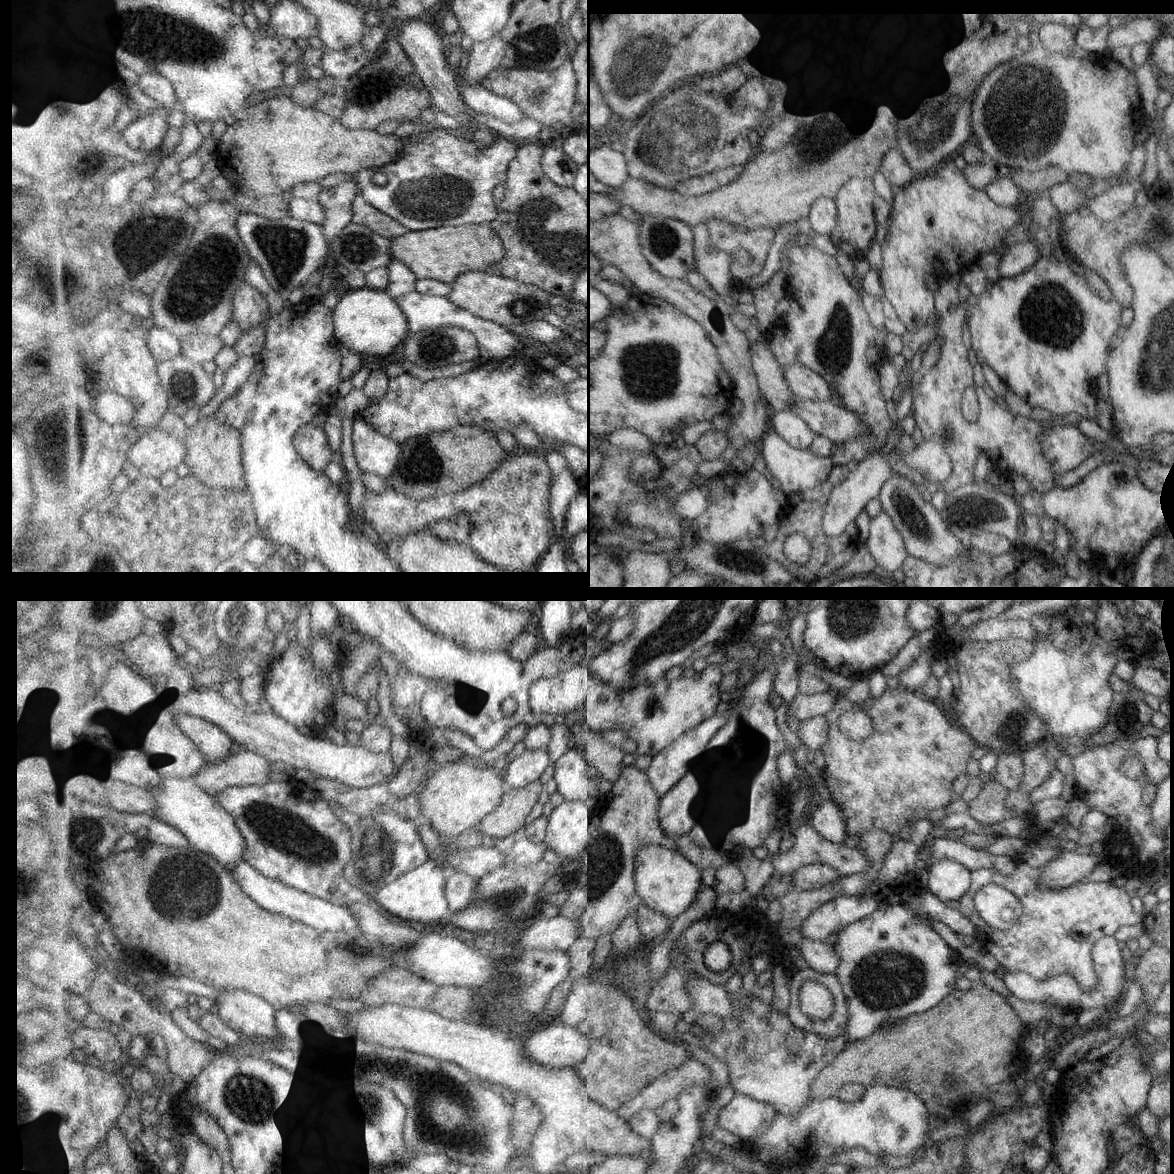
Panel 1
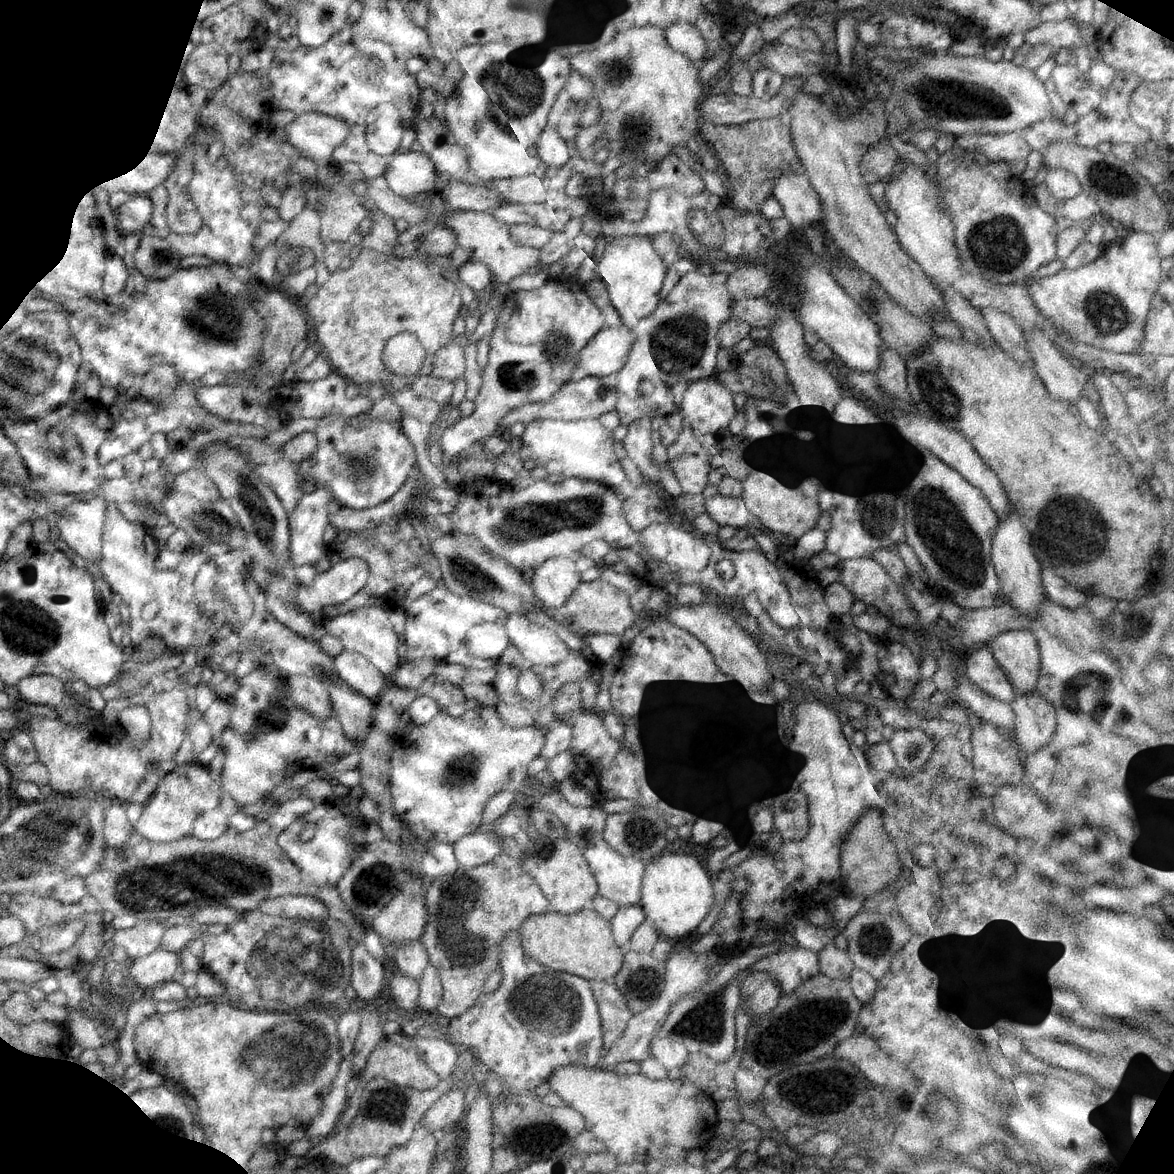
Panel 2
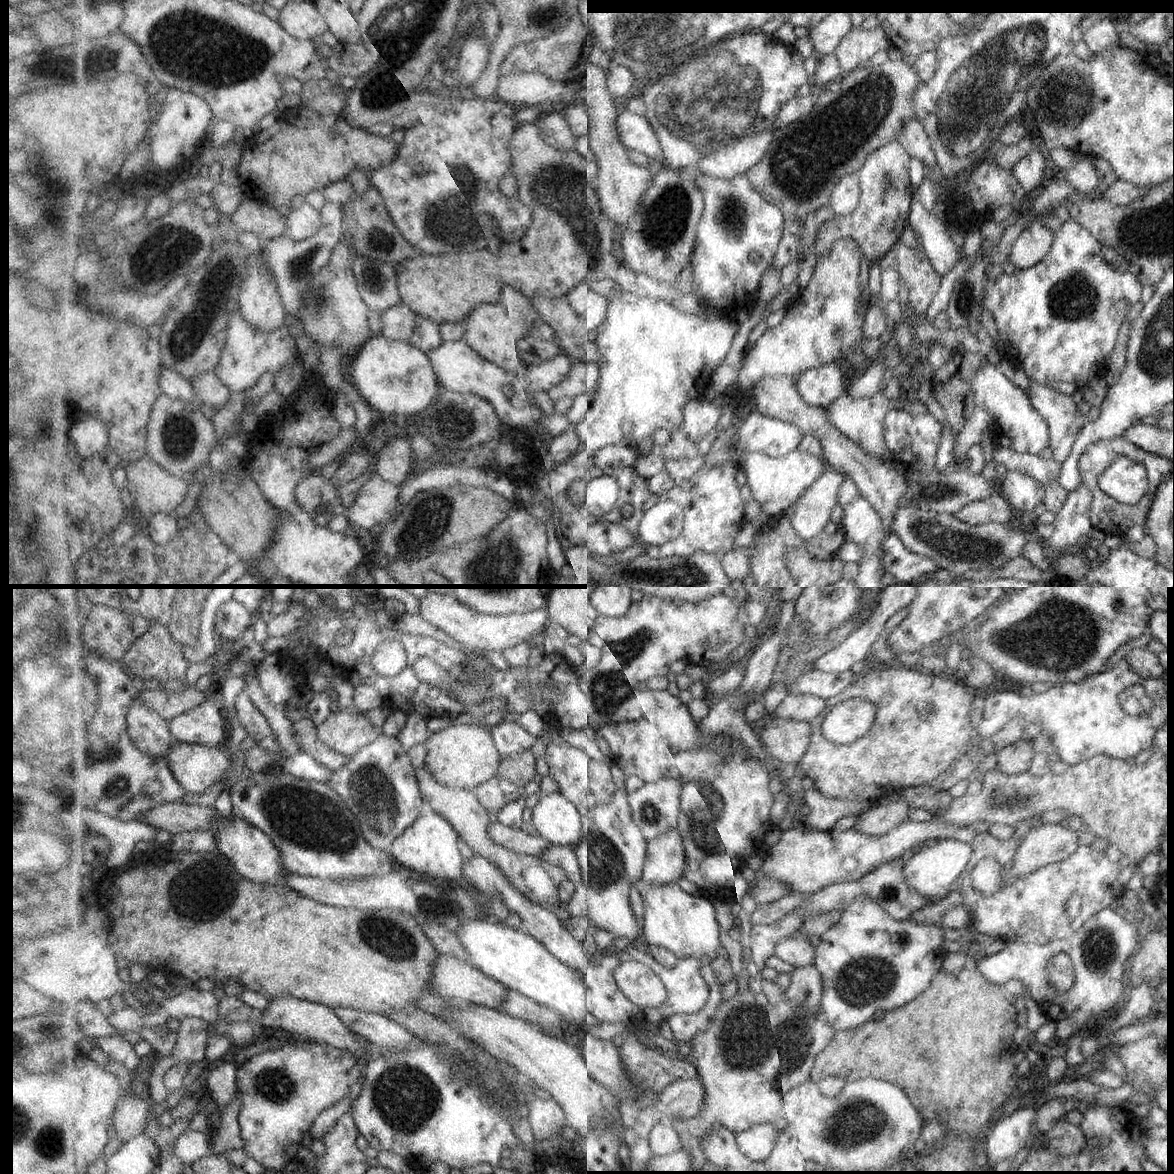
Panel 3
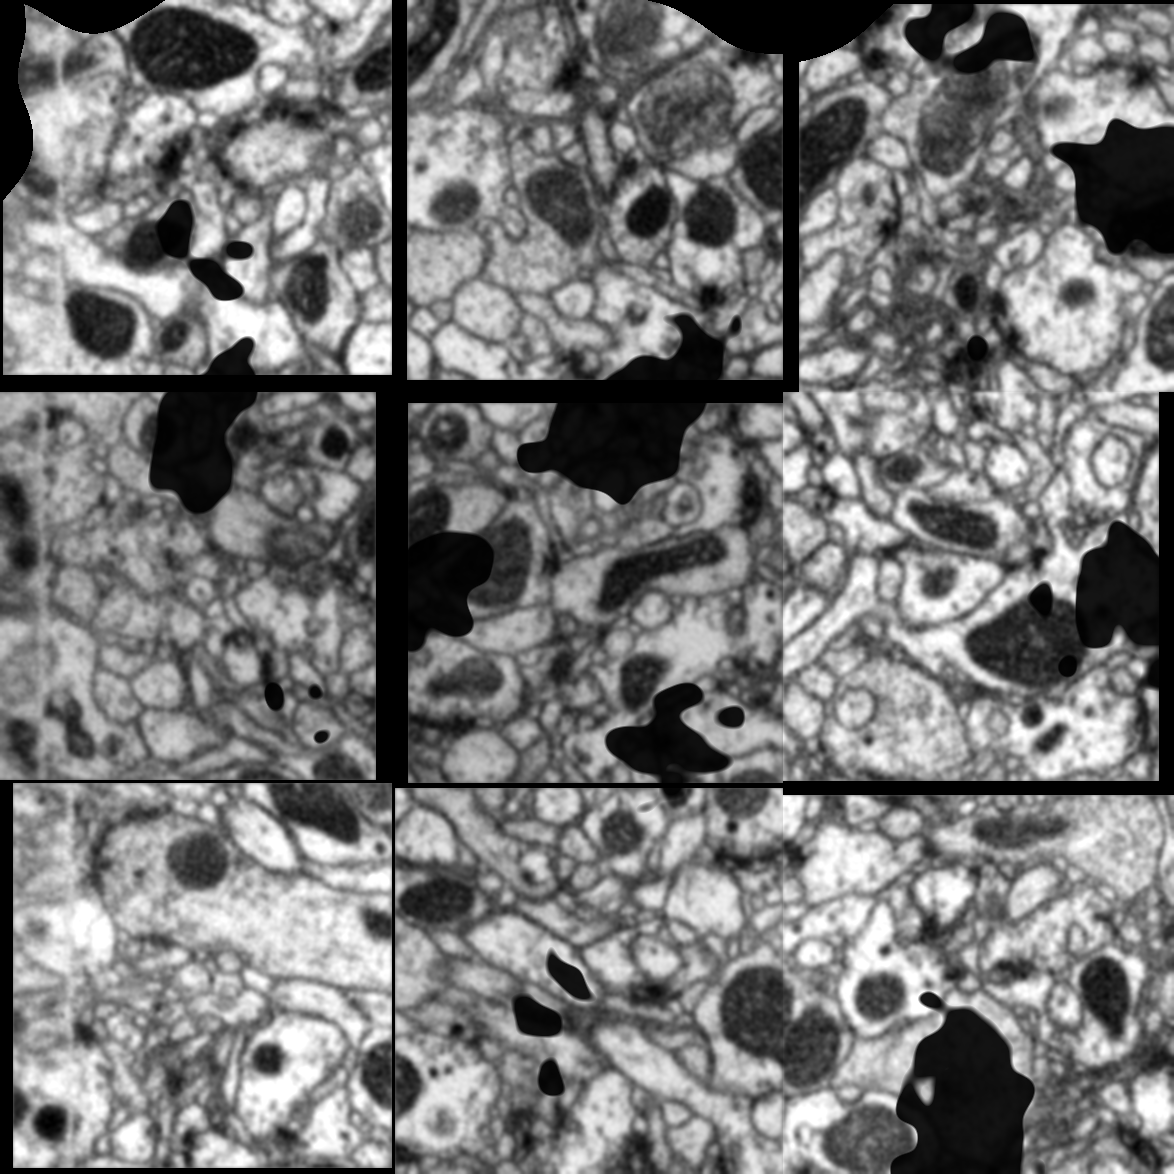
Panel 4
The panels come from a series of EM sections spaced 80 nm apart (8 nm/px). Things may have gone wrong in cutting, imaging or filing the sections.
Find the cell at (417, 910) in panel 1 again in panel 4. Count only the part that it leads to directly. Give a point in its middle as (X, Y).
(424, 836)

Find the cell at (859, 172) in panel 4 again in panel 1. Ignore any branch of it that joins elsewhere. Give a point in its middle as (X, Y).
(857, 218)

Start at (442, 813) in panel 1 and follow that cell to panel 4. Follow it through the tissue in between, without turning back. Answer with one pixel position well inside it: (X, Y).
(481, 760)

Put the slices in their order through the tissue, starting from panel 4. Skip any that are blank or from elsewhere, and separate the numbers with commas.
4, 3, 2, 1

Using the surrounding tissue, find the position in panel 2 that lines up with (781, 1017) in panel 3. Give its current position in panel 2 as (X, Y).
(600, 102)

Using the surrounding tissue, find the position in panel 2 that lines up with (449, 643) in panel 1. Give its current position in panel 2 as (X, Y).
(754, 646)

